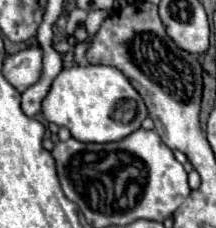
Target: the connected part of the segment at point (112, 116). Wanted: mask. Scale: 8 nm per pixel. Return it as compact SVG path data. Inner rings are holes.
M71 66L71 68L65 68L53 80L47 98L43 100L43 116L47 122L69 128L69 132L75 140L107 144L107 142L123 140L131 132L139 130L141 122L147 118L147 106L145 106L143 98L139 96L139 92L129 84L129 80L117 68L111 68L111 66Z

